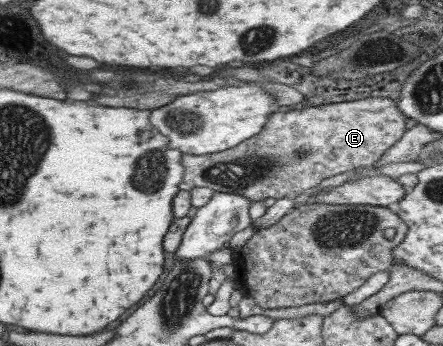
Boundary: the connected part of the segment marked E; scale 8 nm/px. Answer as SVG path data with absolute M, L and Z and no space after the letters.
M367 97L353 101L317 106L294 107L287 112L272 113L266 126L256 136L240 143L238 147L212 155L184 155L184 180L181 190L210 187L215 192L240 193L253 201L264 198L296 198L308 188L318 186L324 178L344 174L360 166L374 165L406 131L406 117L399 113L397 101L383 97Z

